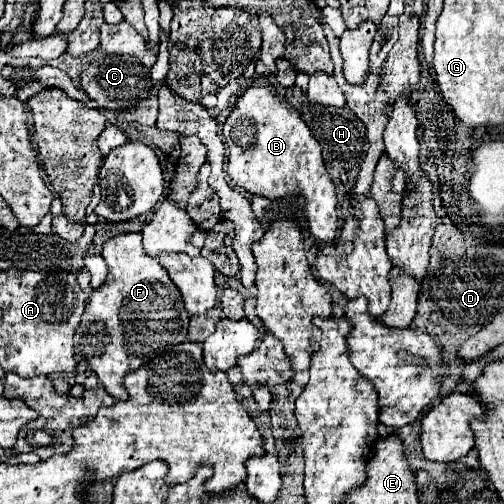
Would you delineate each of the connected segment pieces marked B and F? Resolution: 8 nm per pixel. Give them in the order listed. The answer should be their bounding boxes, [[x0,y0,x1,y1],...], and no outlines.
[[223,86,337,244],[75,232,189,400]]

